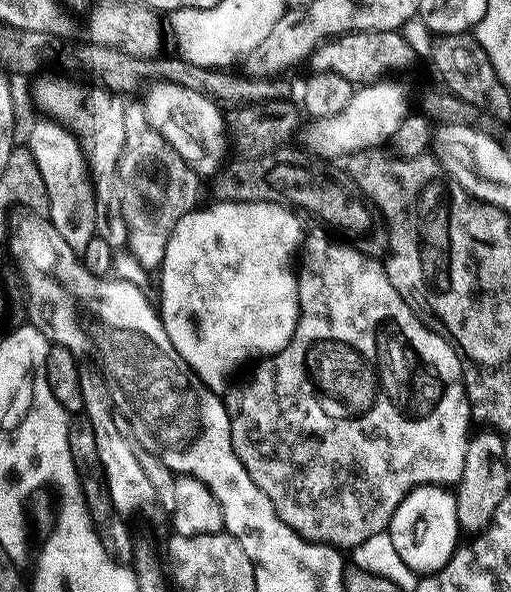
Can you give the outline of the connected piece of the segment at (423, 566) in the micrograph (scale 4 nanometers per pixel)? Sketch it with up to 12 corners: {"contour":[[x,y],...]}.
{"contour":[[410,489],[387,526],[417,574],[453,563],[457,497]]}

